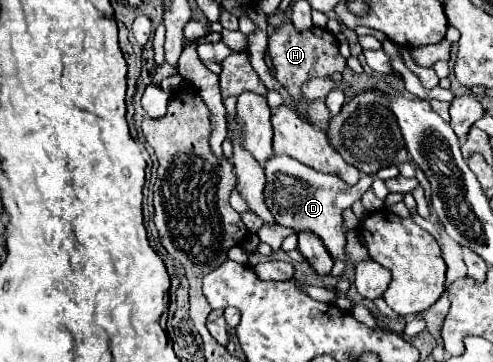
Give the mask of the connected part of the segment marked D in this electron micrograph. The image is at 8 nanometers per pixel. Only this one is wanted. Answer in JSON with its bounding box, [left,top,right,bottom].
[264,155,374,261]

